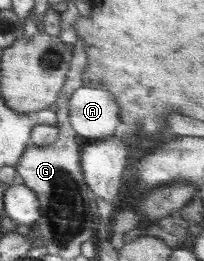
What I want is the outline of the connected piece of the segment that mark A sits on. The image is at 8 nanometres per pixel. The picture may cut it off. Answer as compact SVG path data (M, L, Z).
M80 87L69 101L70 125L77 135L91 142L120 131L119 107L108 90Z

